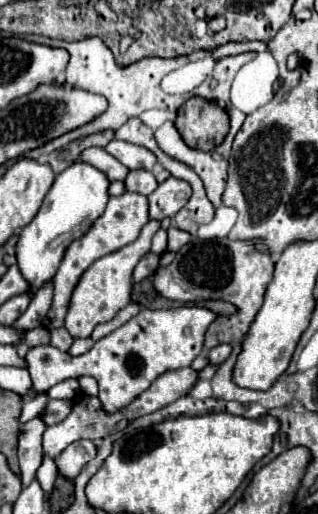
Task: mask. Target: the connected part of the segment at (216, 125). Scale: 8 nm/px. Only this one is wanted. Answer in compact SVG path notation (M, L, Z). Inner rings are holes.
M192 96L178 110L178 132L190 148L212 150L224 142L228 130L228 112L212 100Z

